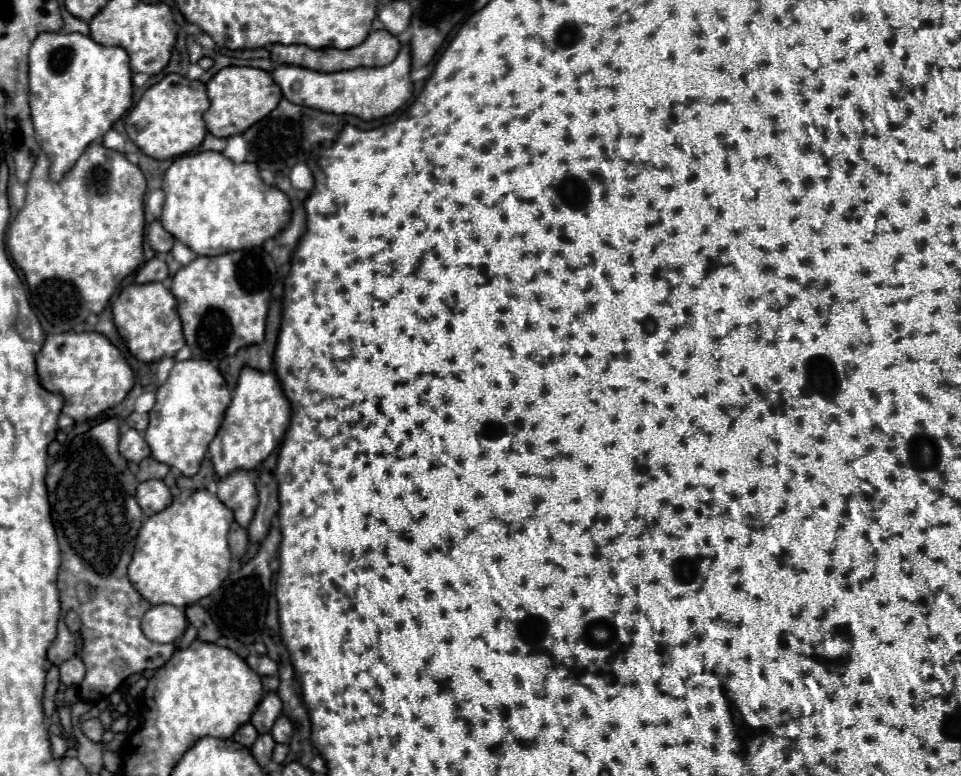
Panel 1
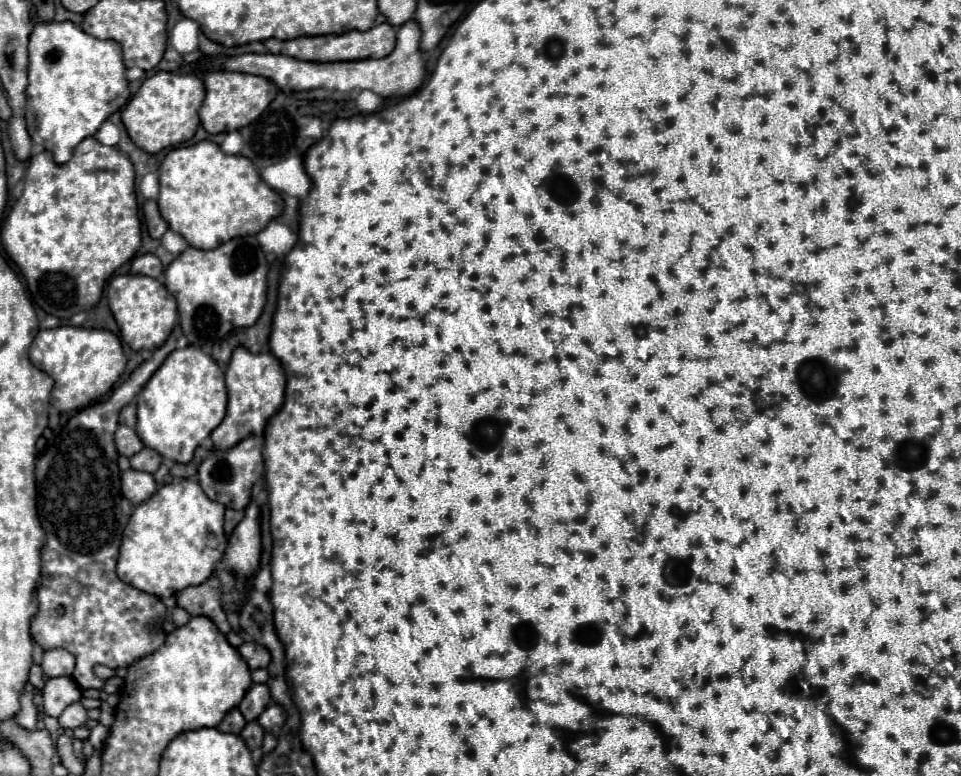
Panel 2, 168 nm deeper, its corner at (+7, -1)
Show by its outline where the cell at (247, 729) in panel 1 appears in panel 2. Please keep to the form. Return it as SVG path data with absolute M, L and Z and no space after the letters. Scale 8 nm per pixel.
M235 707L235 709L231 709L225 717L223 717L223 721L219 723L219 731L229 731L229 733L241 733L241 729L245 727L245 719L243 719L243 715L241 715L241 711Z

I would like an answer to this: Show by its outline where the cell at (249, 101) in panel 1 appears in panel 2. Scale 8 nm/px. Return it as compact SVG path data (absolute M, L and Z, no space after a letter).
M209 71L203 77L205 81L205 101L201 105L199 117L201 125L207 133L227 133L237 131L251 125L275 99L279 87L265 77L249 75L249 73L233 73L233 71Z

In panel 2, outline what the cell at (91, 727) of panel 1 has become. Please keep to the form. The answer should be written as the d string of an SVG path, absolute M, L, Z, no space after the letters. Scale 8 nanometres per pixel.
M71 703L69 707L65 707L65 711L59 715L59 725L63 729L75 729L87 723L87 711L81 703Z

